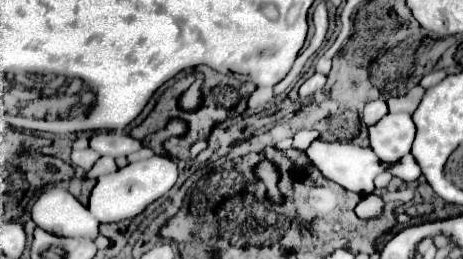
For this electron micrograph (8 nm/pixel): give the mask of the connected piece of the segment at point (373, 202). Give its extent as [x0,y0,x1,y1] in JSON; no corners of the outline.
[356,195,384,219]

